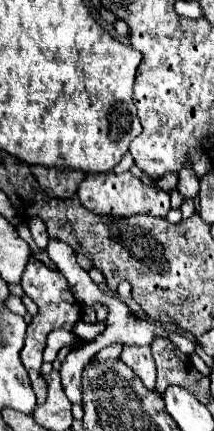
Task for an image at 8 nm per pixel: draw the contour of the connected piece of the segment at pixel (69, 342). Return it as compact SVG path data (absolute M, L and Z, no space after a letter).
M58 329L58 331L52 331L48 335L48 341L46 341L46 349L44 349L44 361L52 363L58 355L58 351L62 347L78 347L82 341L72 333L72 331L64 331L64 329Z

